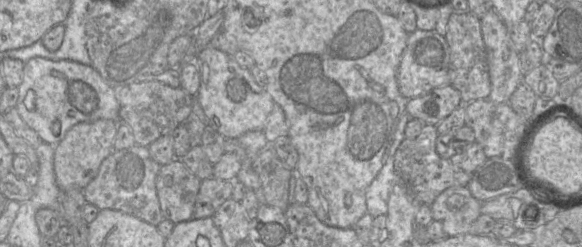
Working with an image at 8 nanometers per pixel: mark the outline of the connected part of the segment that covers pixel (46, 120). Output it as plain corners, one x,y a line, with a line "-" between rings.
33,57
24,64
23,80
18,86
19,97
16,109
24,122
37,132
42,142
57,145
63,140
67,131
80,122
93,122
108,119
120,122
120,104
116,90
101,77
90,65
71,60
50,60

